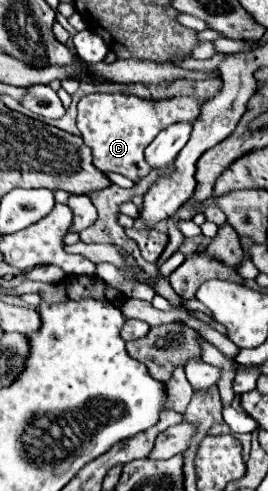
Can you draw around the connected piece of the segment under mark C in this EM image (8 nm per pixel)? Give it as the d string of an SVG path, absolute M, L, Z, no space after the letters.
M90 93L78 103L78 129L84 143L92 149L94 165L104 173L120 173L132 181L150 173L144 159L144 149L152 139L172 123L194 123L202 113L202 99L198 97L172 97L162 101L140 99L132 93Z

